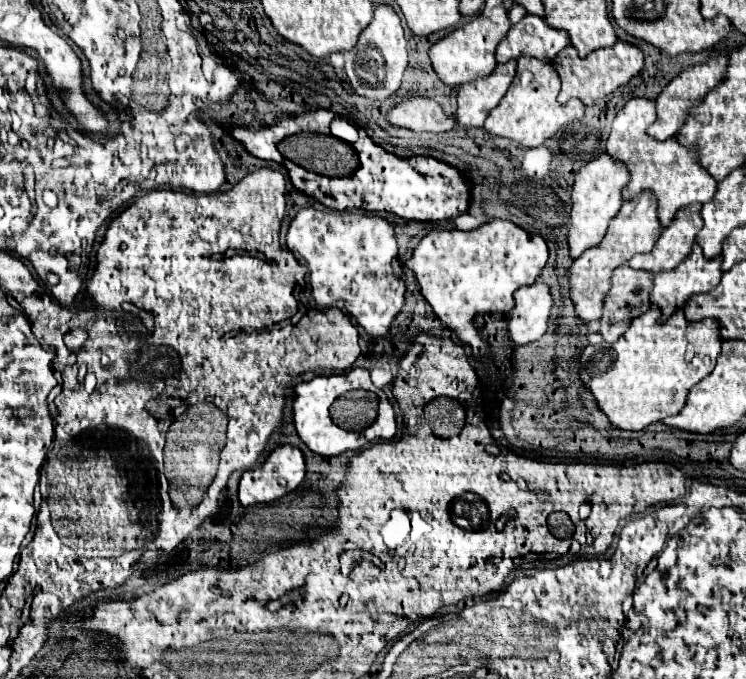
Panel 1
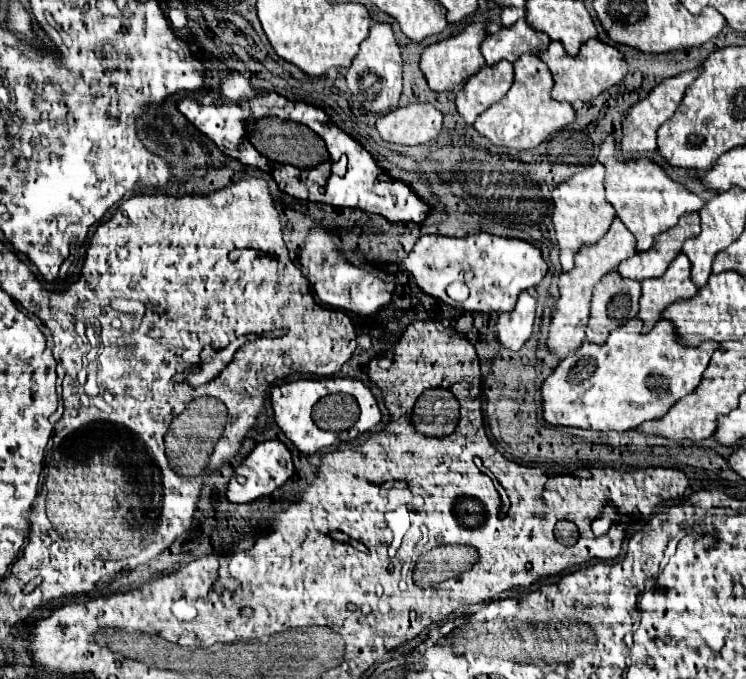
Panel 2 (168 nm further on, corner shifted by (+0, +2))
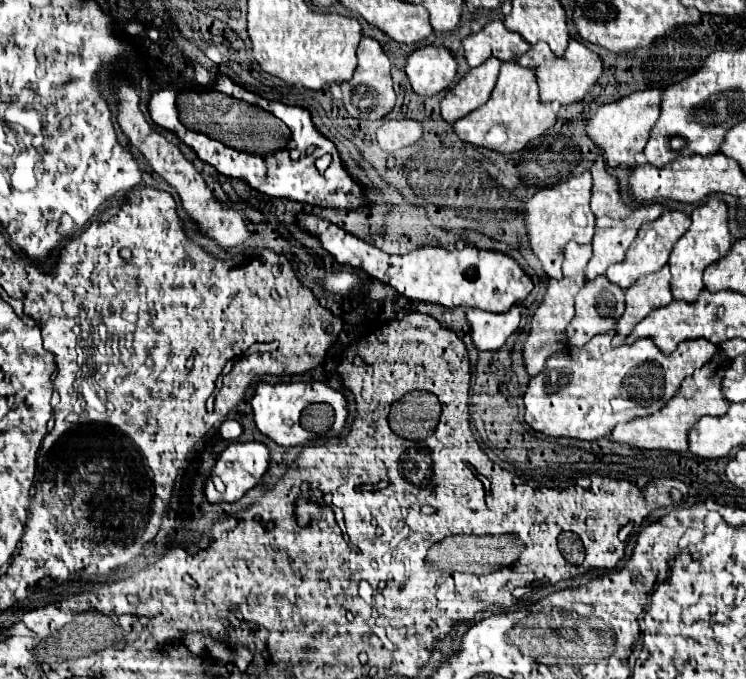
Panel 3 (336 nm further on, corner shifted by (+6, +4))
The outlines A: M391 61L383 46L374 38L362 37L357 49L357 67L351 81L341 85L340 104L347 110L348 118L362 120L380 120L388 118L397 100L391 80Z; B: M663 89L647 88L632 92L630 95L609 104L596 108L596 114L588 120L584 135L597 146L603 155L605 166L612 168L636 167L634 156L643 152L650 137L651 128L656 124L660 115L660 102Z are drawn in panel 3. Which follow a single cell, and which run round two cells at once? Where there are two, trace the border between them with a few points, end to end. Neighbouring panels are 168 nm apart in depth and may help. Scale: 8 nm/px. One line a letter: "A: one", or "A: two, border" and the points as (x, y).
A: one
B: one

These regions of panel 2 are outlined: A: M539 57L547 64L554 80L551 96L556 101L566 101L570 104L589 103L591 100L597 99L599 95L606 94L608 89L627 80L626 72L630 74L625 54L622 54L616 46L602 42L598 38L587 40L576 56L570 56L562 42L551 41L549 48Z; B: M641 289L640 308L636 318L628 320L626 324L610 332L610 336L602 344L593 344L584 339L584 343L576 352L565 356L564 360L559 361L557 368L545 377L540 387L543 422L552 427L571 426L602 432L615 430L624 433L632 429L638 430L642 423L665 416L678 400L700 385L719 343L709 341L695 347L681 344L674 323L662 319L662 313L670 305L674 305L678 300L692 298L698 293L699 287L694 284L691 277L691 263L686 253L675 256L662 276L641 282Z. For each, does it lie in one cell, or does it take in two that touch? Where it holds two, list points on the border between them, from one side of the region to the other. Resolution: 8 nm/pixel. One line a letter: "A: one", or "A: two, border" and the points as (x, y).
A: one
B: two, border (636, 317), (643, 322), (643, 327), (646, 330), (661, 319)

